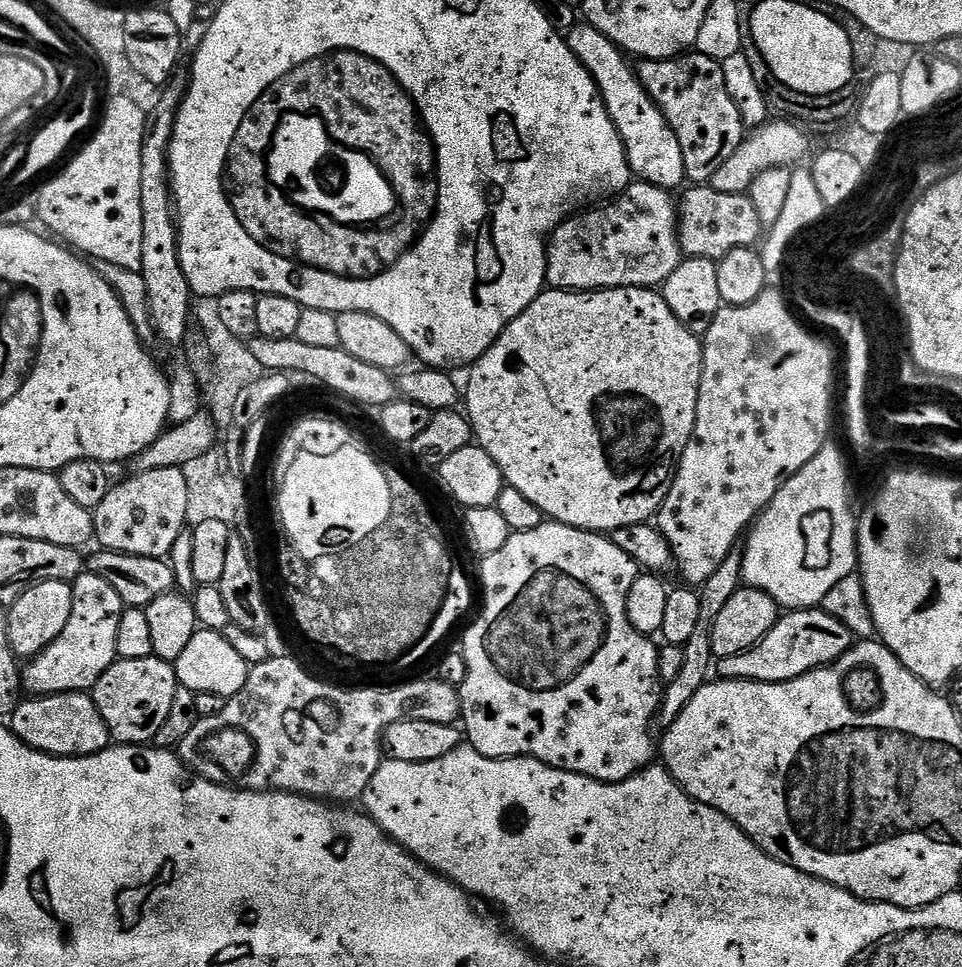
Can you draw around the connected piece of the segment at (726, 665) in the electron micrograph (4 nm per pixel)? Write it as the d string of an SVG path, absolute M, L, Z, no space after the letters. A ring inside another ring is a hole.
M805 608L803 610L792 610L781 615L768 633L752 648L746 649L742 654L733 656L722 656L718 660L718 676L722 680L757 680L767 684L781 684L787 680L793 680L813 672L816 668L823 668L829 664L835 664L842 657L851 653L854 648L852 632L848 629L848 620L840 620L824 612L823 608Z

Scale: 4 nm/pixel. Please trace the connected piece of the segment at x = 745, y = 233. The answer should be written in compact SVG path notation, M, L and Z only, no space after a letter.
M692 186L692 189L681 199L678 204L678 231L680 234L680 250L688 258L706 258L707 260L720 261L726 254L739 248L752 248L755 240L762 236L760 215L754 206L751 195L743 192L729 192L712 188L716 186Z

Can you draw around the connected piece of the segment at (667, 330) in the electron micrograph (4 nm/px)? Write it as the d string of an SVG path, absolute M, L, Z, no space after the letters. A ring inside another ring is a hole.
M602 288L599 292L545 290L505 326L490 350L486 350L486 354L482 354L471 365L467 373L466 415L472 424L475 443L486 450L490 458L494 458L507 487L530 498L530 502L534 502L534 506L538 506L538 510L542 510L549 521L587 532L611 534L622 527L649 523L670 494L676 467L680 465L694 430L703 361L704 345L701 337L678 322L678 318L674 318L674 310L666 306L659 291L651 288Z

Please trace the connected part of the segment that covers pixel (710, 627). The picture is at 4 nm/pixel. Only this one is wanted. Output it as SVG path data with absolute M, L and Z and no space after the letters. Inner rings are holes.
M734 550L728 555L726 562L722 562L722 566L718 566L718 570L714 570L712 577L699 589L702 614L698 614L698 627L695 628L694 635L690 637L690 642L682 645L685 661L682 662L681 673L668 682L663 689L658 713L658 724L659 727L661 724L661 729L666 730L670 727L678 718L678 714L682 714L682 710L686 710L686 706L690 706L690 698L694 698L694 694L698 694L698 690L702 690L702 686L709 683L710 675L708 676L708 671L711 668L713 671L714 668L712 654L714 622L718 622L718 614L722 614L726 602L730 602L730 598L734 598L734 594L741 586L742 556L739 551Z

